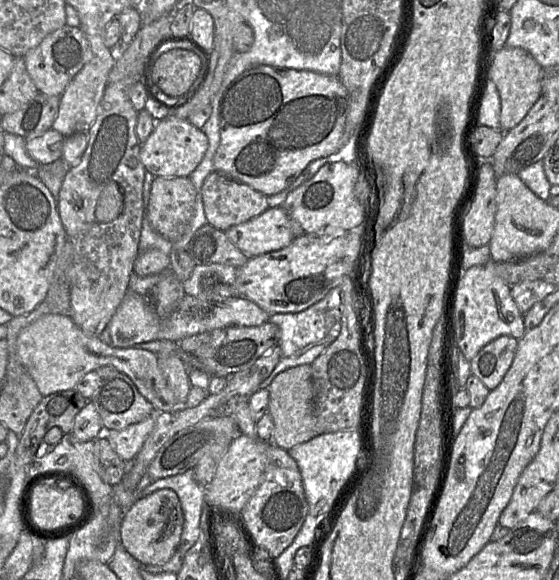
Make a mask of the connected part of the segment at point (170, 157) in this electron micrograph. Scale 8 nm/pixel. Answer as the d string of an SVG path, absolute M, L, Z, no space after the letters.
M167 116L156 121L155 128L140 146L144 168L154 177L188 177L199 165L208 148L204 132L188 120Z

